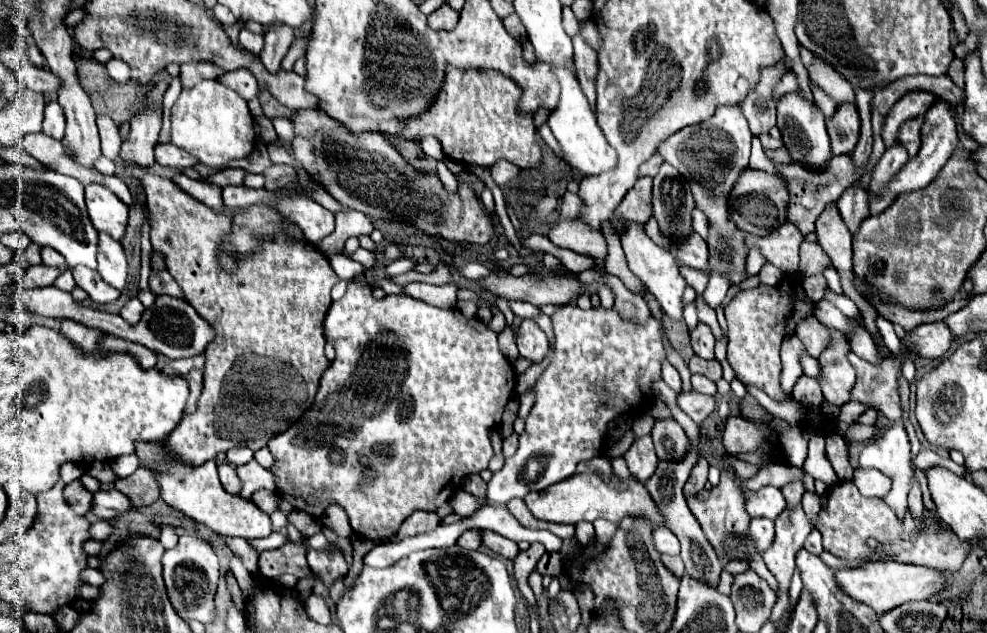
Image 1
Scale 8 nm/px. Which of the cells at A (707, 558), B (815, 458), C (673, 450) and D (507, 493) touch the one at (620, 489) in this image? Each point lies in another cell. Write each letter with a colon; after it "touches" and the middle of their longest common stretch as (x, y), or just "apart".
A: touches (656, 504)
B: apart
C: apart
D: touches (549, 486)

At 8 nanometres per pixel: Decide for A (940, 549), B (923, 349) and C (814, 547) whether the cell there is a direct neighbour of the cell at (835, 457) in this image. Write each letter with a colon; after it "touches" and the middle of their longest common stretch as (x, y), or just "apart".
A: touches (845, 480)
B: apart
C: apart

